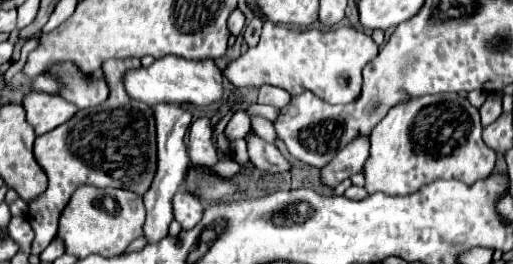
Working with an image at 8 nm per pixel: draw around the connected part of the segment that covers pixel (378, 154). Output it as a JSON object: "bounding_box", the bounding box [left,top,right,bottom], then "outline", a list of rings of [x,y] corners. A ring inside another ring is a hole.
{"bounding_box":[365,92,495,196],"outline":[[[441,92],[399,102],[369,136],[371,156],[365,162],[367,192],[407,196],[435,180],[455,178],[475,184],[487,178],[495,168],[495,154],[485,146],[481,132],[479,110],[471,106],[467,94]]]}

